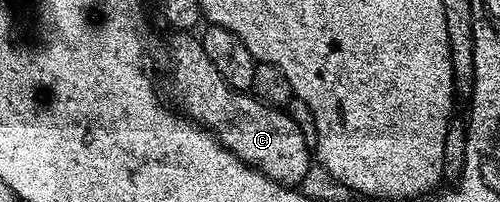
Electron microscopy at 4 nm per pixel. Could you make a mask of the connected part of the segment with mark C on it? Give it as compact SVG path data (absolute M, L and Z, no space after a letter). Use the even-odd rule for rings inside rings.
M188 31L177 32L175 36L172 41L172 89L180 100L179 108L197 125L213 133L229 151L238 155L240 161L260 169L262 175L280 185L299 186L314 157L296 120L283 108L257 101L251 92L232 89L230 83L218 75L218 67L210 63L210 55L206 55L199 36Z

